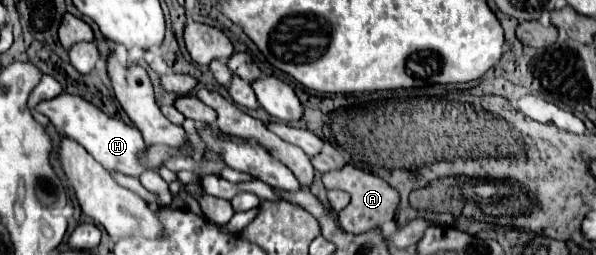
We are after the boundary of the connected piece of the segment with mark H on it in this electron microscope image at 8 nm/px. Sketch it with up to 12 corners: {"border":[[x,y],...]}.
{"border":[[62,92],[36,111],[106,171],[140,177],[140,131]]}

